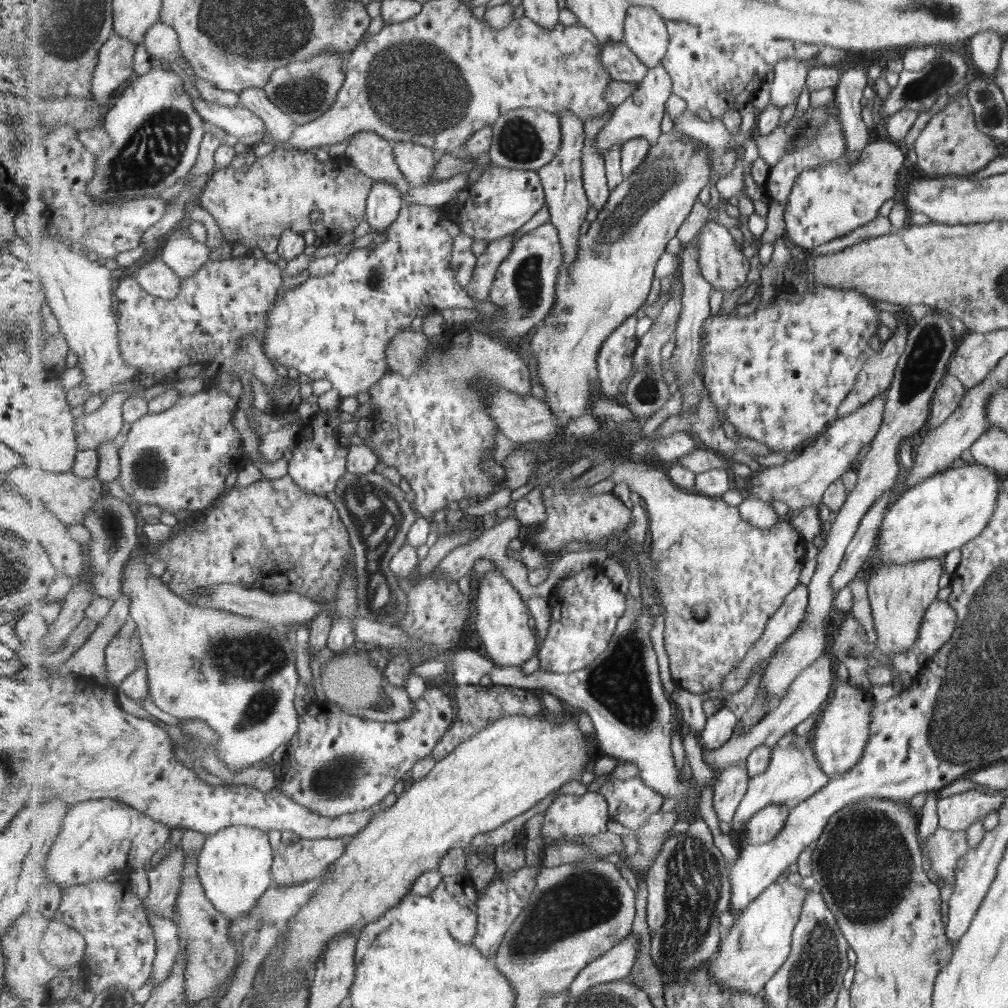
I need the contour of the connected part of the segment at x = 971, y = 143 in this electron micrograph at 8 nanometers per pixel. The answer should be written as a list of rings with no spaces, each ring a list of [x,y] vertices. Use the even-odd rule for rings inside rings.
[[[955,93],[941,111],[934,113],[913,143],[917,168],[929,178],[937,176],[969,176],[989,164],[997,156],[991,137],[979,132],[966,96]]]

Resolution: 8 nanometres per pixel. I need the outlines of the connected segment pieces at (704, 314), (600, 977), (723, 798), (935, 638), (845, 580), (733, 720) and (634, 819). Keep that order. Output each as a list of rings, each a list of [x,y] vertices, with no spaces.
[[[694,237],[689,244],[685,245],[685,256],[683,256],[683,274],[682,282],[684,284],[683,293],[683,311],[679,318],[678,327],[675,334],[675,349],[669,360],[669,371],[675,372],[677,377],[677,391],[680,391],[682,396],[683,409],[678,414],[682,419],[692,415],[696,406],[700,401],[700,391],[697,384],[693,384],[695,372],[697,370],[697,358],[699,358],[699,344],[703,336],[704,324],[711,317],[711,306],[709,306],[709,298],[714,291],[714,286],[707,279],[701,276],[701,268],[699,268],[699,242],[697,237]]]
[[[631,933],[607,954],[588,964],[569,988],[571,998],[583,997],[599,984],[627,979],[639,954],[638,940]]]
[[[746,764],[719,768],[717,778],[713,783],[713,809],[721,821],[732,822],[741,801],[747,795],[752,779]]]
[[[936,600],[925,609],[913,648],[926,657],[937,653],[956,628],[956,611],[946,601]]]
[[[891,489],[885,490],[876,498],[875,504],[865,514],[864,521],[859,525],[858,531],[848,546],[845,558],[840,569],[833,575],[831,586],[837,593],[859,574],[867,560],[873,560],[874,546],[880,529],[881,519],[892,500]]]
[[[723,706],[707,718],[705,729],[700,734],[704,749],[719,750],[736,734],[737,716],[729,707]]]
[[[638,776],[617,783],[609,781],[601,786],[598,794],[605,796],[612,820],[632,832],[639,830],[641,823],[663,806],[663,796],[647,787]]]

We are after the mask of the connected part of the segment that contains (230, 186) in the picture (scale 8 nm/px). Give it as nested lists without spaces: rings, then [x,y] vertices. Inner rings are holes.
[[[278,144],[276,149],[263,158],[255,157],[246,172],[229,164],[227,168],[213,171],[207,185],[201,194],[200,201],[221,227],[225,240],[247,246],[248,250],[259,248],[265,254],[277,254],[281,237],[288,228],[297,233],[307,230],[315,231],[318,237],[341,236],[345,232],[355,230],[365,220],[368,196],[372,192],[375,181],[356,166],[353,166],[348,156],[321,162],[316,150],[294,150],[287,145]],[[313,212],[321,215],[316,221],[311,220]]]

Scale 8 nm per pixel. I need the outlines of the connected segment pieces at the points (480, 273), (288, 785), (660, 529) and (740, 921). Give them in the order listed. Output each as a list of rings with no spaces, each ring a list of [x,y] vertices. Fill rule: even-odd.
[[[515,234],[492,241],[489,248],[479,257],[473,280],[471,284],[467,284],[466,288],[471,299],[481,301],[481,303],[490,299],[490,292],[499,266],[509,257],[515,247],[513,240],[515,240]]]
[[[430,687],[413,702],[412,716],[398,722],[373,721],[347,714],[337,704],[325,700],[300,716],[299,745],[293,752],[288,770],[279,784],[280,790],[297,804],[325,816],[340,817],[345,814],[375,808],[393,792],[397,782],[407,772],[416,771],[419,762],[434,755],[437,744],[443,740],[453,725],[453,700],[442,689]]]
[[[583,436],[578,439],[572,445],[565,448],[562,454],[563,460],[570,459],[572,461],[584,459],[589,457],[592,460],[592,467],[598,464],[603,464],[605,460],[609,460],[611,454],[617,452],[620,455],[625,455],[626,460],[623,465],[619,465],[613,469],[613,473],[610,478],[615,484],[619,482],[625,482],[629,486],[629,490],[639,494],[641,501],[645,503],[648,518],[650,520],[650,530],[649,530],[649,543],[648,552],[650,559],[654,560],[654,565],[645,565],[642,568],[642,575],[640,576],[640,584],[645,587],[654,588],[660,597],[660,602],[662,602],[662,608],[664,609],[664,624],[665,629],[664,644],[665,650],[669,656],[669,668],[671,672],[671,678],[676,686],[688,690],[693,694],[708,694],[716,693],[720,690],[732,670],[735,670],[741,663],[742,660],[748,655],[748,652],[755,646],[755,643],[763,636],[769,621],[774,618],[774,614],[783,606],[785,599],[788,594],[792,593],[793,589],[796,589],[801,583],[802,570],[804,569],[804,563],[807,561],[806,552],[808,551],[808,537],[809,535],[798,531],[792,522],[779,522],[770,526],[769,528],[763,529],[761,527],[755,526],[753,523],[749,523],[747,520],[741,518],[740,508],[738,506],[731,506],[727,504],[725,500],[718,497],[710,497],[707,495],[697,495],[697,494],[687,494],[683,492],[676,483],[672,481],[667,474],[663,474],[661,469],[656,466],[651,466],[645,459],[634,459],[630,460],[626,454],[627,450],[618,450],[612,441],[604,442],[601,440],[594,440],[592,437]]]
[[[812,874],[801,880],[801,887],[784,879],[769,886],[735,918],[729,933],[720,941],[720,951],[710,962],[712,978],[723,987],[728,986],[741,993],[759,995],[763,992],[765,984],[787,962],[787,954],[791,954],[791,936],[801,918],[807,892],[816,889],[818,887]]]

